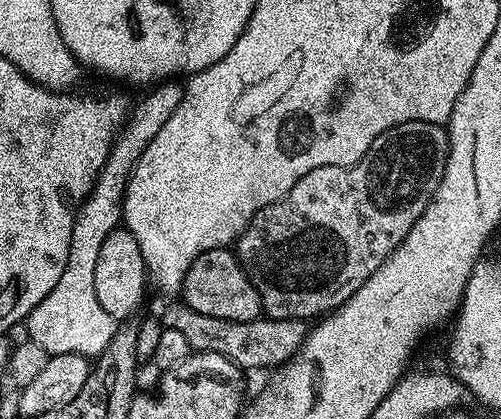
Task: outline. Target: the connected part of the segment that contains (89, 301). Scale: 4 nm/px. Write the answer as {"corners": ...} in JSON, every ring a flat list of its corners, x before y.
{"corners":[[162,82,152,89,153,92,141,105,132,109,131,115,123,125,119,139,114,143,103,170,97,176,89,195,80,201,79,211,73,217,71,230,71,250,67,254,67,266,63,266,63,274,59,282,31,310,27,318,29,324,28,339,35,341,50,356,59,354,79,354,96,358,111,342,117,324,99,306,99,298,95,298,95,262,99,258,99,250,103,242,107,242,107,234,111,234,122,223,121,199,125,197,125,187,137,159,143,150,149,148,151,138,159,134,159,130,175,114,175,106,183,102,185,84,181,82]]}

